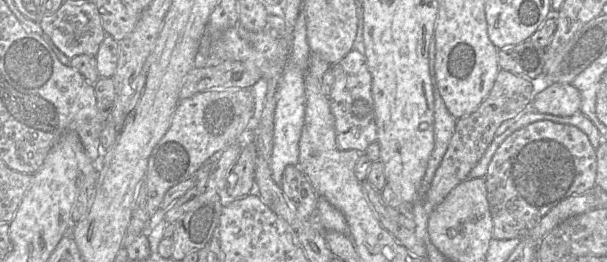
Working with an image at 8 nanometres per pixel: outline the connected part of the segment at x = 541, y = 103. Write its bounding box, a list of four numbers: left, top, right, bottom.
[530,83,581,117]

